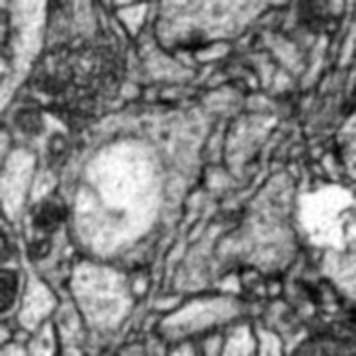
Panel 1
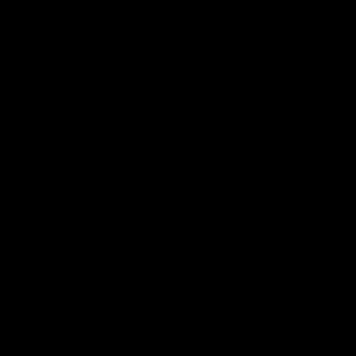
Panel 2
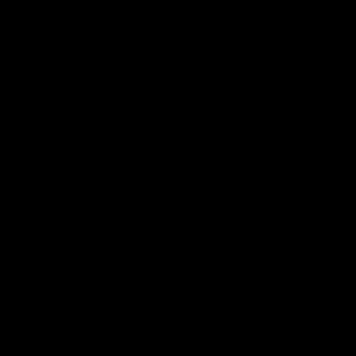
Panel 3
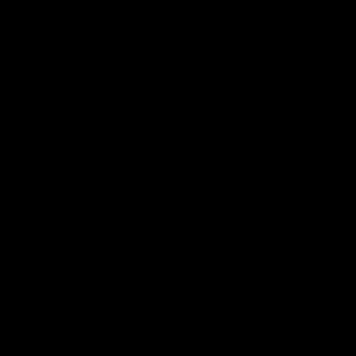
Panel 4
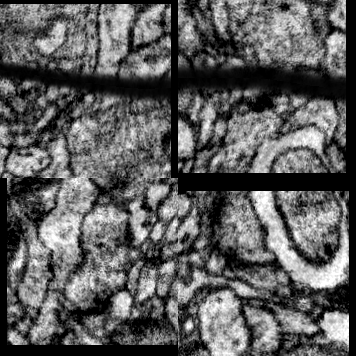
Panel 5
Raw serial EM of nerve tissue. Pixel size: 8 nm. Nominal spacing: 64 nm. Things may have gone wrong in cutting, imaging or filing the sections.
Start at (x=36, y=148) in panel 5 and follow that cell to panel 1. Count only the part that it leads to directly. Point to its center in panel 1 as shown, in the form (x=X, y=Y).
(x=44, y=183)

